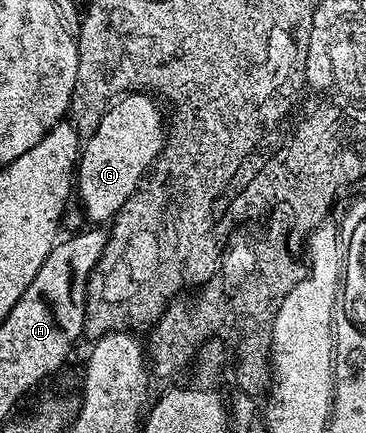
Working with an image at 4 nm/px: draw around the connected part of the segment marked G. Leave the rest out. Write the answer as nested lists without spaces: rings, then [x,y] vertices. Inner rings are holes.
[[[142,91],[120,96],[103,114],[99,126],[82,142],[77,162],[77,201],[79,197],[84,215],[91,220],[88,222],[107,223],[114,219],[136,189],[140,188],[141,182],[163,152],[165,113],[155,106],[155,99]]]

